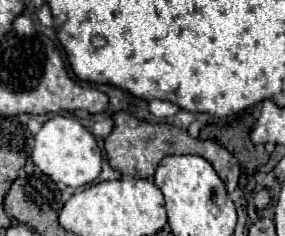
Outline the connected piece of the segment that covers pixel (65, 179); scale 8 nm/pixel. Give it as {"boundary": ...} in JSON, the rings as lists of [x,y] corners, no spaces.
{"boundary":[[[63,115],[51,117],[35,135],[35,149],[31,153],[31,159],[55,183],[67,187],[89,185],[99,177],[103,163],[102,151],[95,137],[75,117],[63,117]]]}

